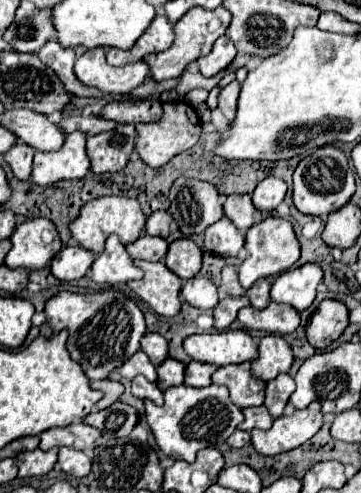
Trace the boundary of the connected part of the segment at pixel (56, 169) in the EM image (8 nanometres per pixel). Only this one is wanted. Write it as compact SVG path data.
M81 131L67 133L59 151L39 151L33 159L31 181L37 185L51 185L61 179L83 179L91 165L85 153L85 139L87 135Z

